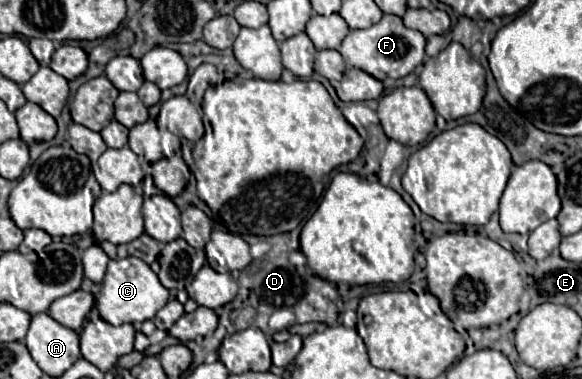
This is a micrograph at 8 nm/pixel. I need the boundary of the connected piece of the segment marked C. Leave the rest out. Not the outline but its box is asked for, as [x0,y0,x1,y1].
[97,258,169,326]

